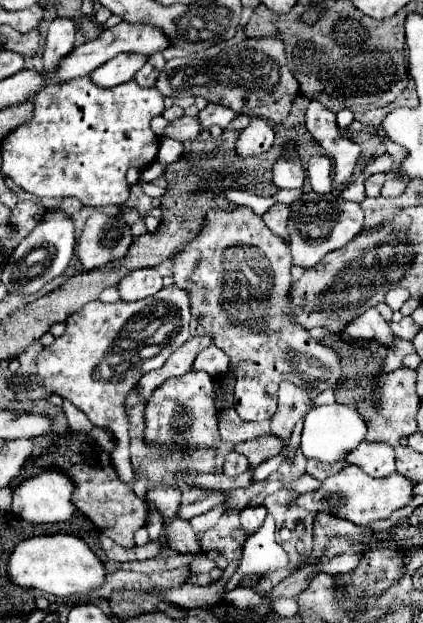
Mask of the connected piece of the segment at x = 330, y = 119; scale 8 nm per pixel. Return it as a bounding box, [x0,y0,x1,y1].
[305,99,361,183]

